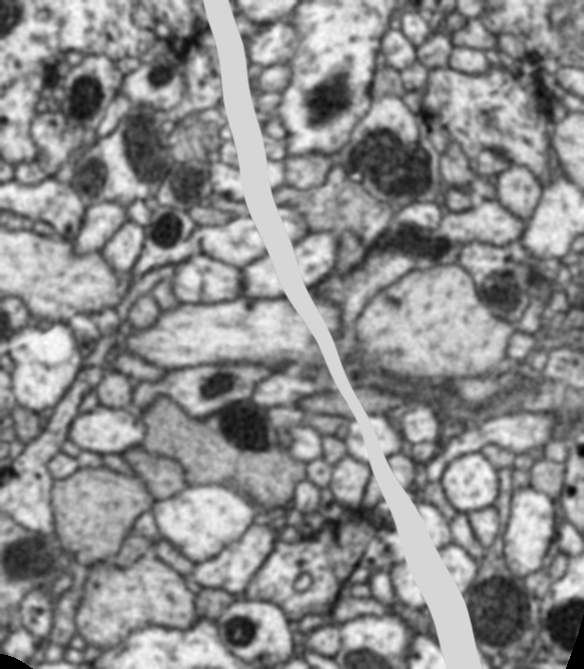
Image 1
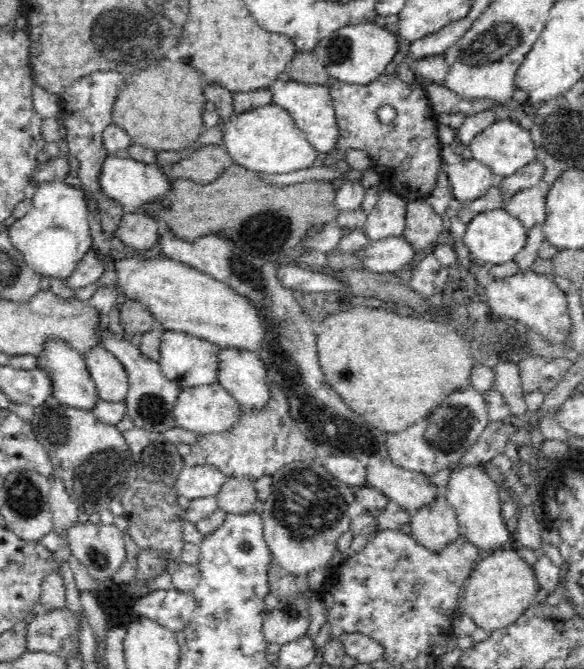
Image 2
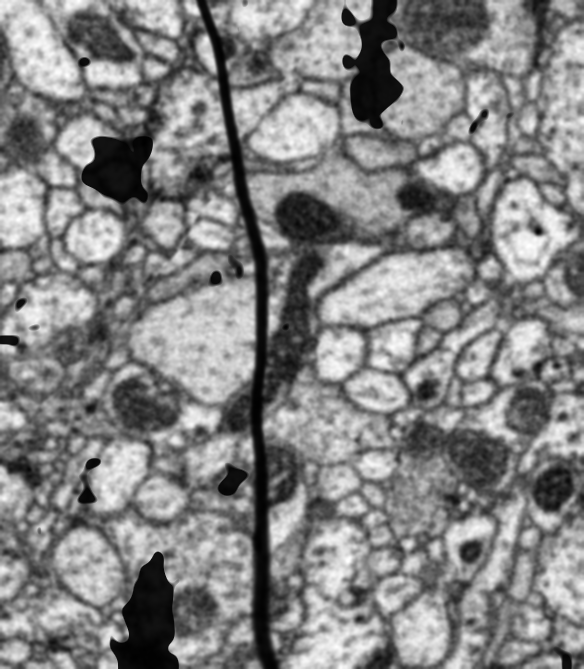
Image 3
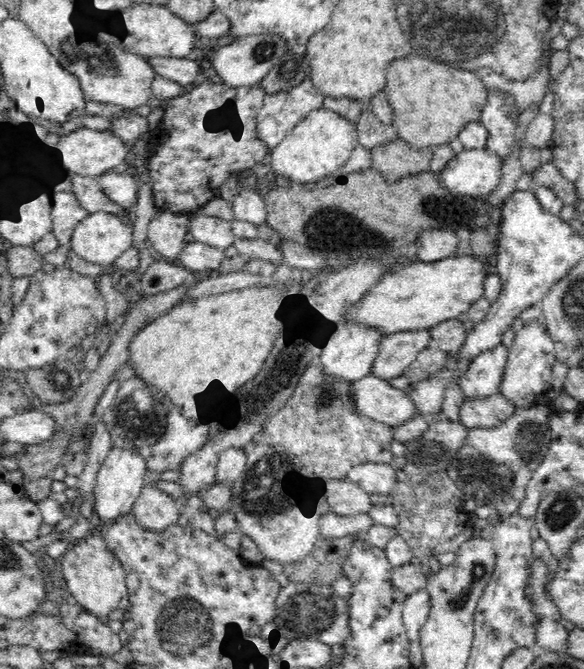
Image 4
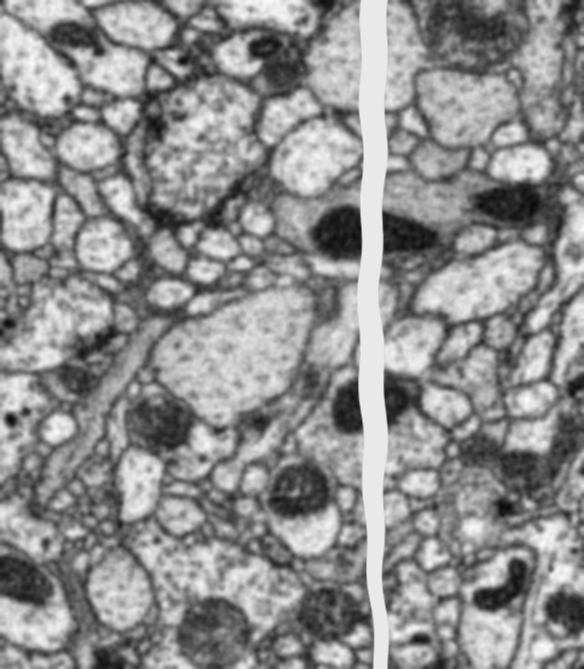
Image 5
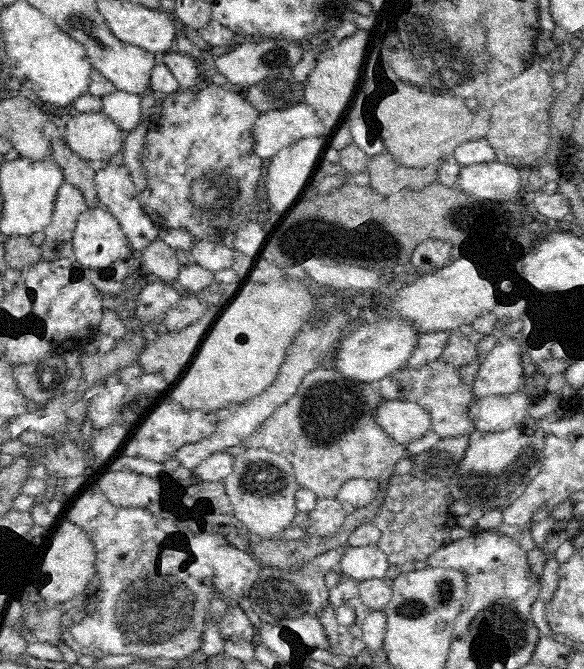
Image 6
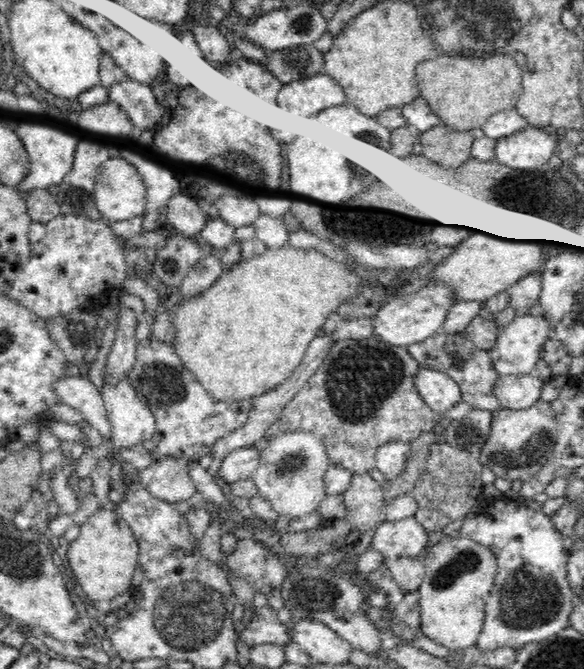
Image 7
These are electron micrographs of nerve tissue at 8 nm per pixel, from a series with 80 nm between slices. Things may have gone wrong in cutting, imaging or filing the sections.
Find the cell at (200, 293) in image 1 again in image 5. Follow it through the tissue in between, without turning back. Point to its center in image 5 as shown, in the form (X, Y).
(465, 336)

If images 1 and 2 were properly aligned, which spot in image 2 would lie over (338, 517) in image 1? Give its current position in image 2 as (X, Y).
(397, 179)

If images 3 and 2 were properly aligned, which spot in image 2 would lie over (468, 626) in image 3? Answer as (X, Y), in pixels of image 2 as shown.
(101, 640)

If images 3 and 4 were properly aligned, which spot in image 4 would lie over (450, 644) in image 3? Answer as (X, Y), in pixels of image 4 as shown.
(467, 655)

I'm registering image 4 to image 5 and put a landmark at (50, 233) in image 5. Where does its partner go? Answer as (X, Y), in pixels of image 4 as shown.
(52, 226)

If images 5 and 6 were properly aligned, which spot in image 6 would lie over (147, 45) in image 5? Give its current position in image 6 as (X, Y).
(151, 46)

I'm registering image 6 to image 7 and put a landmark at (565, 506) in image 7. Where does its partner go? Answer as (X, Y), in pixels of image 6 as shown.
(545, 536)

